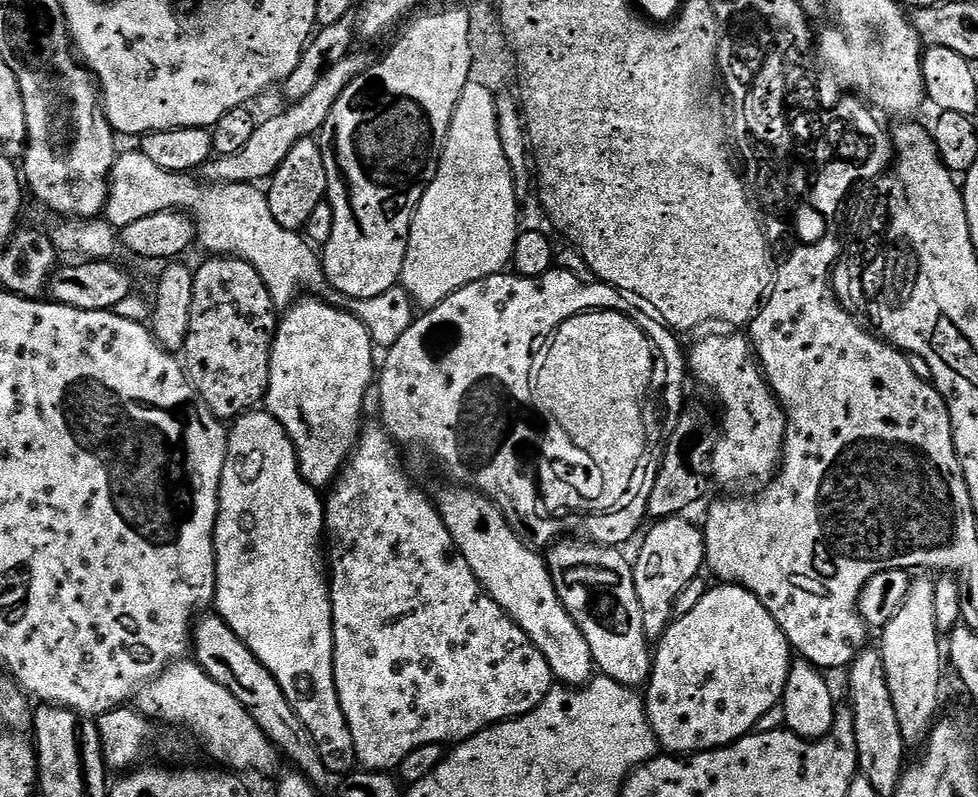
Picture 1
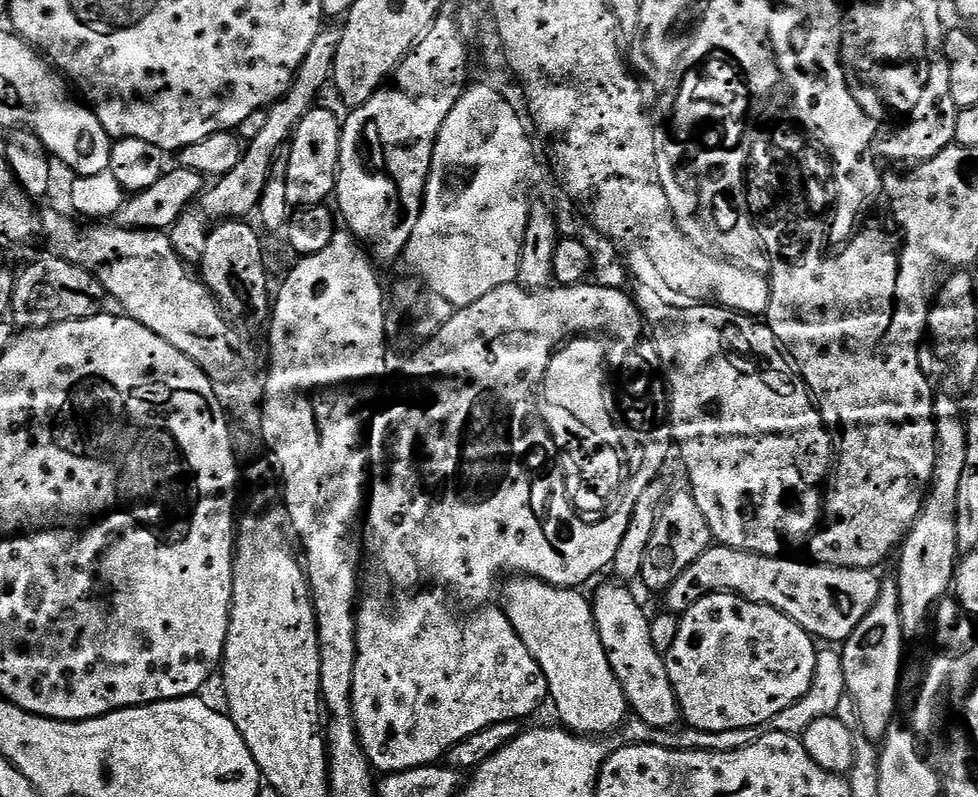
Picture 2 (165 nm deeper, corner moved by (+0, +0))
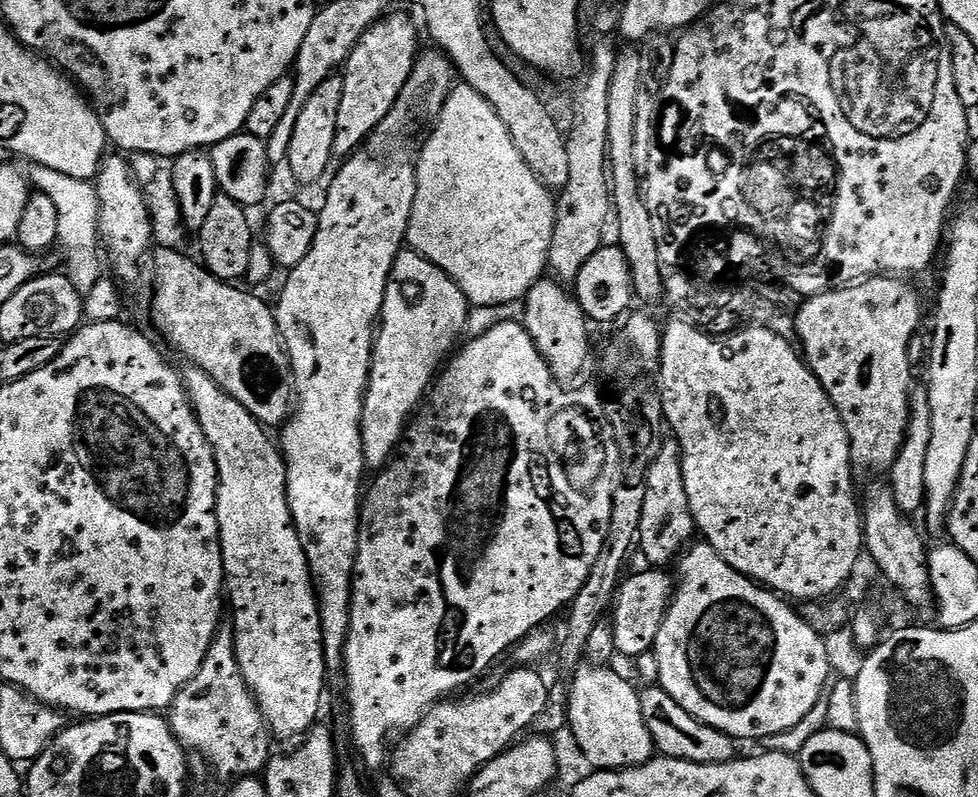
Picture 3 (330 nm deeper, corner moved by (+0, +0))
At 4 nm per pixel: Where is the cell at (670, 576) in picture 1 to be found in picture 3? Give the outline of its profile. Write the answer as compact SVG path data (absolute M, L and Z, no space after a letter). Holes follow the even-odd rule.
M668 438L668 441L661 448L659 445L655 449L652 464L648 467L646 503L642 505L638 552L641 552L652 563L649 564L652 566L668 566L664 564L670 563L672 559L673 563L681 549L693 539L693 537L691 538L692 532L694 536L697 531L690 510L690 502L686 498L686 482L682 470L683 461L683 458L680 457L680 443L674 438Z

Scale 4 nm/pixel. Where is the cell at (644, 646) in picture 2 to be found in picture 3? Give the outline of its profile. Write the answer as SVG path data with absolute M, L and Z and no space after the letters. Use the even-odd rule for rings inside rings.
M659 686L639 689L642 702L642 718L646 718L646 730L650 730L655 751L662 756L689 760L699 764L717 764L733 759L737 755L737 741L725 732L719 732L714 726L703 724L698 718L686 714L670 694Z

